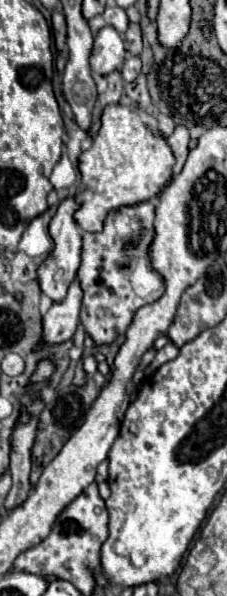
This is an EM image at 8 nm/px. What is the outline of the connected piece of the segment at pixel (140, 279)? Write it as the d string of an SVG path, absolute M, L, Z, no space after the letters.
M144 200L108 212L102 232L82 234L82 264L76 280L84 292L80 322L92 340L102 346L124 336L134 312L164 294L164 278L150 266L148 246L154 238L154 202Z

